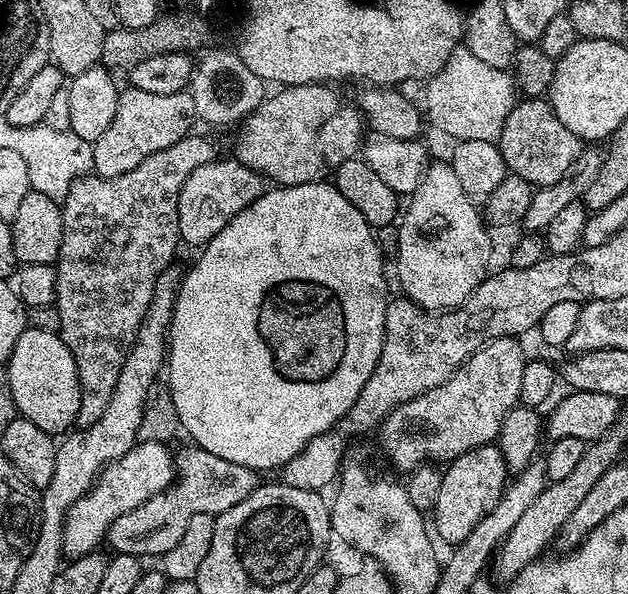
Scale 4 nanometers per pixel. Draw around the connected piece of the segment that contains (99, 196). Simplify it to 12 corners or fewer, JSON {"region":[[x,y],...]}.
{"region":[[190,132],[78,178],[55,263],[61,339],[103,416],[181,242]]}

